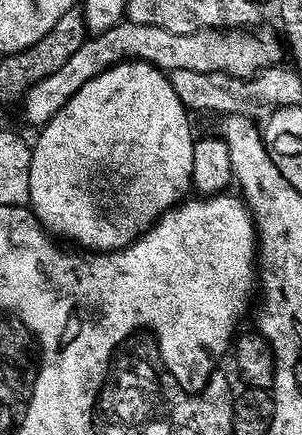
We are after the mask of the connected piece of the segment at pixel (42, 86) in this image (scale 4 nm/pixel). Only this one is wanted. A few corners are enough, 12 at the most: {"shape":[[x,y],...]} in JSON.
{"shape":[[118,22],[85,38],[25,91],[24,119],[49,123],[113,63],[251,79],[279,64],[252,29],[170,33]]}

